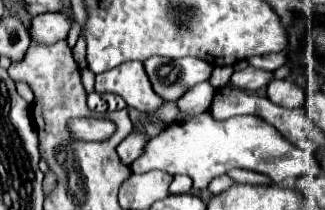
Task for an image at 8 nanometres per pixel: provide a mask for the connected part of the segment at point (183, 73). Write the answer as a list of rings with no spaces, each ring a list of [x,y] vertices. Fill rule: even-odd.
[[[150,57],[148,61],[144,61],[144,69],[156,93],[168,101],[176,101],[192,85],[208,81],[212,73],[212,65],[196,57]]]

